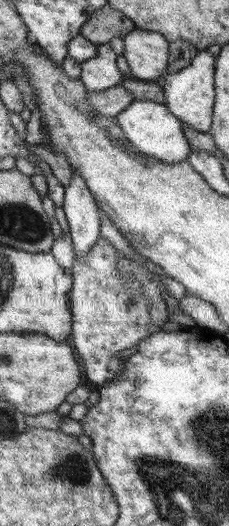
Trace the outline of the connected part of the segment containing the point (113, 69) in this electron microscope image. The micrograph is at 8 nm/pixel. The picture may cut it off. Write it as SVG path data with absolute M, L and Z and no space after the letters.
M108 44L96 47L96 57L82 63L80 81L87 91L104 91L121 86L123 73L115 63L117 55Z

